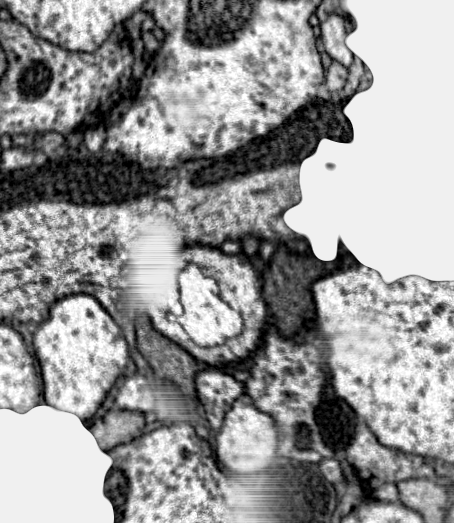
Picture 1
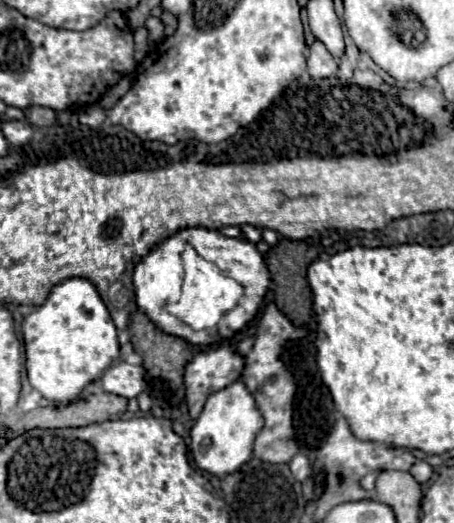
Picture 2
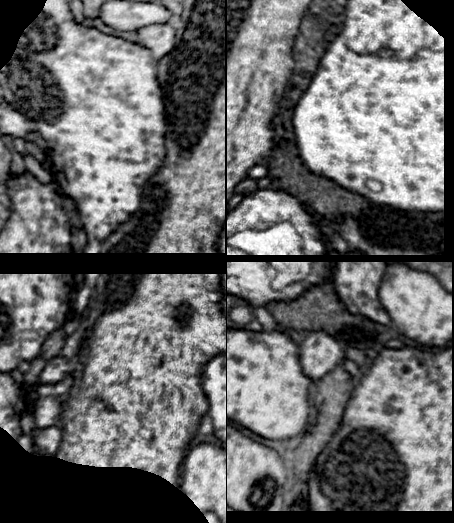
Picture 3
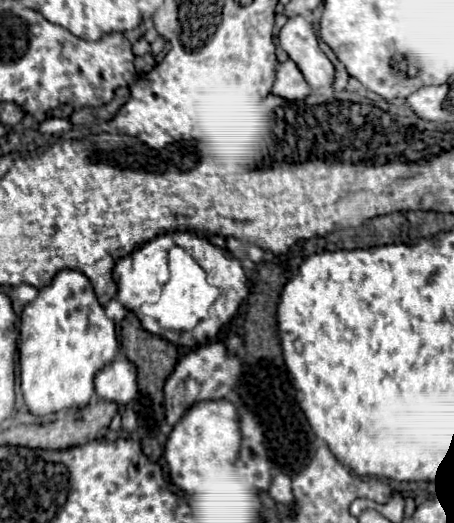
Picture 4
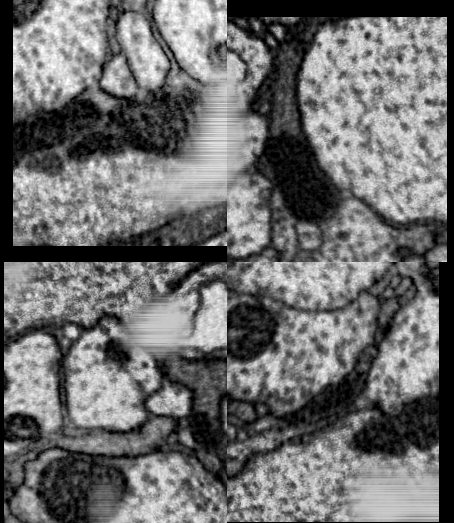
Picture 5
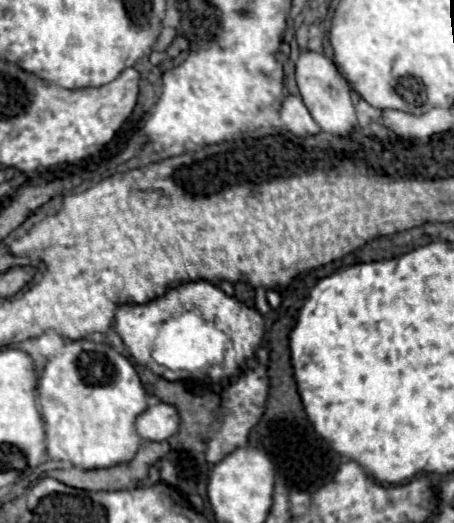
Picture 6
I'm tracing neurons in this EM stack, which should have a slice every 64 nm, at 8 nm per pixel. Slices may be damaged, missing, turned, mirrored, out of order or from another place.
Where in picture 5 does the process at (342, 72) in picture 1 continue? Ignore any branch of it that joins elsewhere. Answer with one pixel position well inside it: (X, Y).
(117, 79)

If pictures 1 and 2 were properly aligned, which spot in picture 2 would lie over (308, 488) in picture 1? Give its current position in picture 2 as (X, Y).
(278, 490)

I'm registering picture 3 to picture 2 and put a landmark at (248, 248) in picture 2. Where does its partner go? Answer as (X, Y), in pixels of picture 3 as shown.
(255, 196)

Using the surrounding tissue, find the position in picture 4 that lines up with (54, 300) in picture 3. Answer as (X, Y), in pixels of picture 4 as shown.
(54, 93)

